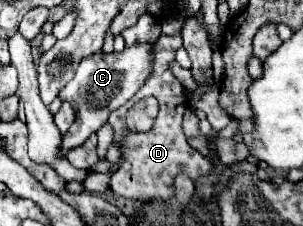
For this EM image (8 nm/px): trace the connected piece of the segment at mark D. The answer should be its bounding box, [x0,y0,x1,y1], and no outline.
[110,36,214,202]

